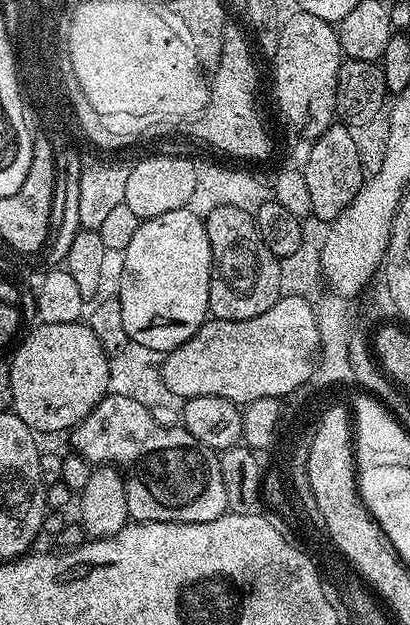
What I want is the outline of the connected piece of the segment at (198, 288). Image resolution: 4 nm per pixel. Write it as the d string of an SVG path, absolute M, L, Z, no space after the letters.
M187 208L170 210L170 214L158 214L154 218L143 221L138 226L134 238L130 238L130 246L126 246L122 253L124 265L120 268L120 293L118 299L122 306L122 326L126 326L126 334L136 343L146 346L151 352L157 354L167 354L173 352L182 342L186 342L191 336L204 325L205 320L209 319L208 299L210 298L210 274L212 273L212 251L210 250L210 238L206 234L204 220L196 214L192 214Z

